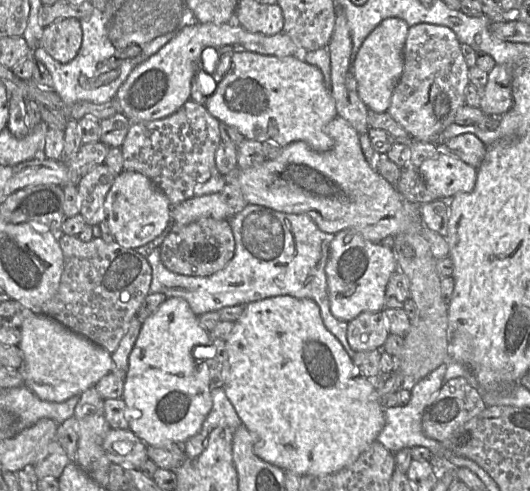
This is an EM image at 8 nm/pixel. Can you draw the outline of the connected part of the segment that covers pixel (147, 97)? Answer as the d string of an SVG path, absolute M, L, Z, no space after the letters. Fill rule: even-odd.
M200 22L186 26L168 41L158 52L137 65L116 93L115 99L122 113L131 122L147 122L165 118L178 111L190 99L191 83L202 68L201 55L206 48L224 46L243 48L246 51L272 56L296 56L303 51L284 32L266 36L253 33L236 22L222 24Z

